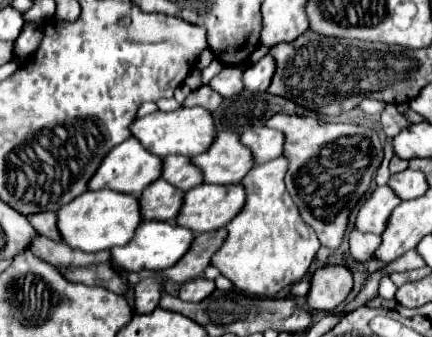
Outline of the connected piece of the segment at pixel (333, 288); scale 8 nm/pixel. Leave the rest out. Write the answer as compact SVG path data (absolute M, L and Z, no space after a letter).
M345 265L319 267L311 279L309 307L333 311L339 307L353 289L353 273Z

